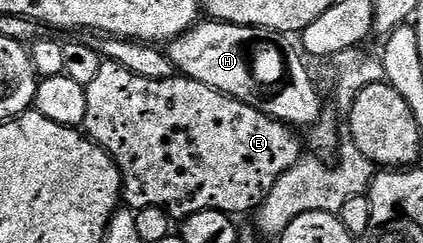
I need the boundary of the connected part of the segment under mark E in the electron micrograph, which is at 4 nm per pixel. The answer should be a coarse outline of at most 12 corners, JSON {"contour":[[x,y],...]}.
{"contour":[[107,61],[83,130],[123,202],[255,212],[302,158],[287,123]]}

